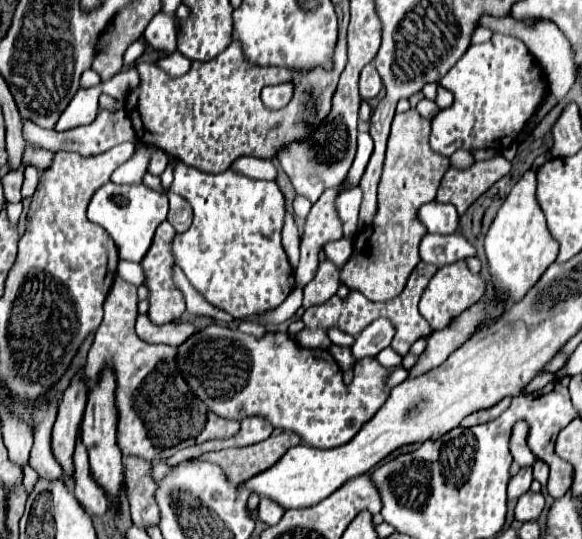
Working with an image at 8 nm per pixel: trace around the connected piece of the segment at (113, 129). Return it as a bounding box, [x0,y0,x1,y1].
[22,111,136,155]

